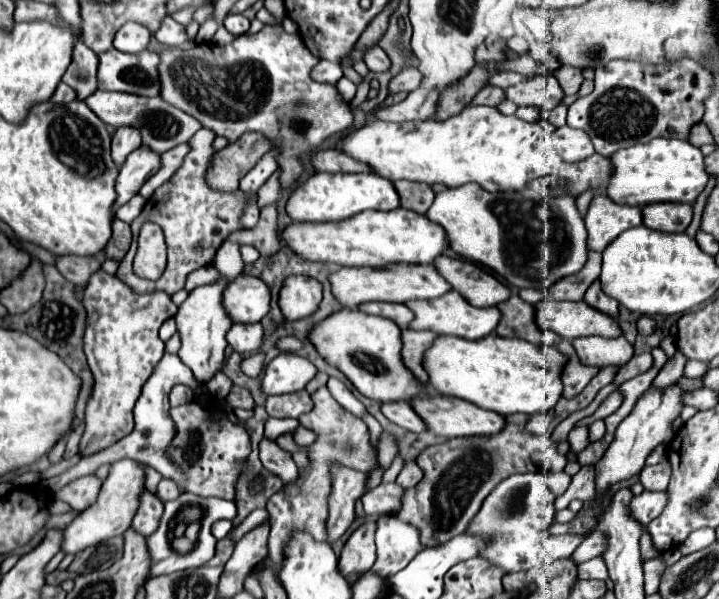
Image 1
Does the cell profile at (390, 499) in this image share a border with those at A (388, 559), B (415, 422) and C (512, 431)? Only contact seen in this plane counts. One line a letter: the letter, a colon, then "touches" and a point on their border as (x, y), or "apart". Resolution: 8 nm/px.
A: touches (385, 514)
B: apart
C: touches (400, 503)

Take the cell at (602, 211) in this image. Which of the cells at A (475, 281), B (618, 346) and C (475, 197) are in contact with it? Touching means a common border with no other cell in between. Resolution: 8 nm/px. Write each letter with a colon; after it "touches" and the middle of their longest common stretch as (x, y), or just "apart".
A: apart
B: apart
C: touches (586, 233)

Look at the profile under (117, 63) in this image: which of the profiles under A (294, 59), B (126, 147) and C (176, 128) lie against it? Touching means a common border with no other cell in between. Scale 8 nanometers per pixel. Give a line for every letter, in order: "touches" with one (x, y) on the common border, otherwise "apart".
A: touches (159, 73)
B: apart
C: touches (128, 93)

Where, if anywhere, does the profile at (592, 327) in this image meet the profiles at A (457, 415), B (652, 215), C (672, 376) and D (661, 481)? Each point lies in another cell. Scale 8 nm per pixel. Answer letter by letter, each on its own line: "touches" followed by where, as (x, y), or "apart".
A: apart
B: apart
C: apart
D: apart

